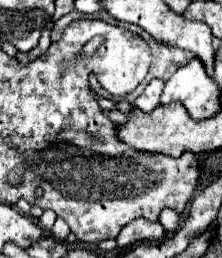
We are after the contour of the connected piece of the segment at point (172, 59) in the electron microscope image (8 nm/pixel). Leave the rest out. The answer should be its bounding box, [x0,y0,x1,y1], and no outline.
[135,26,195,84]

